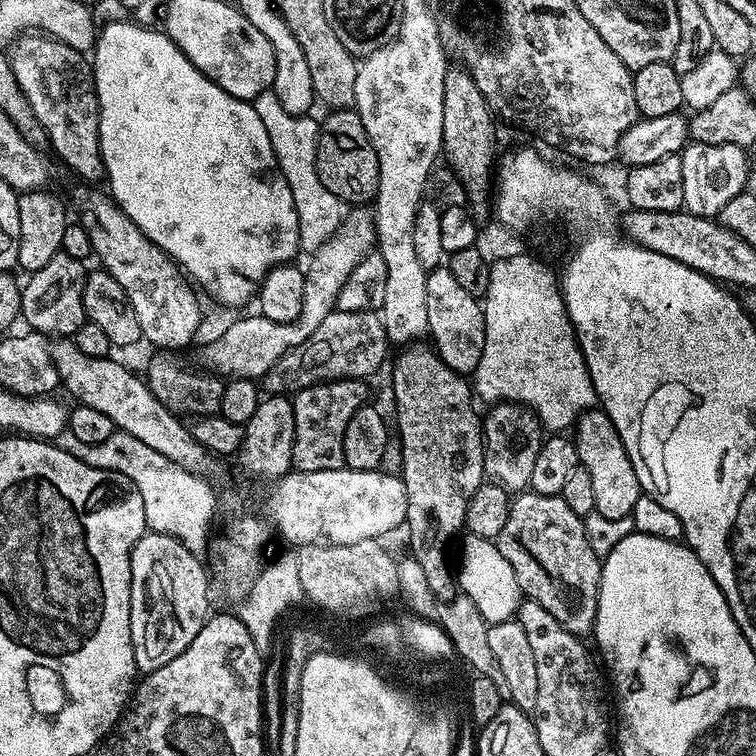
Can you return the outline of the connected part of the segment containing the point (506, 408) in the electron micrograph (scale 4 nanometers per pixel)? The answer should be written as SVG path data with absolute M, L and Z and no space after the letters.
M496 402L482 420L484 433L484 470L495 483L509 490L524 490L529 487L528 479L534 474L534 458L542 443L542 425L536 413L523 404Z

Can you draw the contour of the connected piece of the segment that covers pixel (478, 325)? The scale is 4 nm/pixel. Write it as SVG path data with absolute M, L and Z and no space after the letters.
M447 266L431 269L426 278L426 318L428 336L434 350L450 366L450 370L461 374L475 373L478 362L482 362L482 350L486 342L484 309L477 297L466 294L452 271Z

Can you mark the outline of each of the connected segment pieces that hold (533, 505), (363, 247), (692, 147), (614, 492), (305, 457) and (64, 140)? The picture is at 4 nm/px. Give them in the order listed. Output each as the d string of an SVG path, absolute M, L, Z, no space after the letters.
M524 490L517 496L520 497L512 500L506 526L502 526L502 534L496 537L495 543L503 558L513 567L523 595L546 606L546 610L550 610L550 614L554 614L554 618L558 618L558 622L566 630L581 638L587 637L587 632L589 635L596 626L602 560L599 555L596 557L596 552L588 541L588 532L584 529L585 521L578 514L574 514L574 510L570 510L570 506L566 506L566 502L559 495Z
M364 206L353 207L347 213L343 226L318 251L311 253L309 260L312 261L304 268L306 290L302 290L302 314L298 314L294 322L270 322L256 314L234 321L201 350L203 367L221 378L259 381L270 366L282 358L282 354L302 346L302 342L306 342L306 338L318 330L326 314L337 311L338 294L342 294L346 278L354 274L354 266L358 266L358 262L362 262L362 258L366 258L375 248L376 222L373 213Z
M689 143L679 153L682 162L682 194L684 208L695 216L719 217L722 206L739 192L745 191L748 180L748 155L736 144Z
M603 410L581 412L574 425L574 439L576 453L580 456L579 467L586 469L590 474L590 482L594 485L595 515L604 520L627 521L634 510L634 502L638 502L642 493L638 474L626 454L626 446L618 430L614 430L614 422L610 422Z
M327 380L325 384L303 388L291 397L294 410L292 467L295 471L338 470L345 467L346 426L350 426L350 418L365 407L364 387L366 384L362 380Z
M25 34L12 41L8 61L14 70L14 78L18 78L18 86L22 86L22 94L26 94L26 102L30 102L34 110L34 118L42 122L42 130L46 130L48 135L48 144L60 155L61 162L73 168L84 179L81 181L103 181L105 174L100 153L100 107L96 97L96 79L92 77L92 65L85 53L66 46L61 40L53 40L47 34Z

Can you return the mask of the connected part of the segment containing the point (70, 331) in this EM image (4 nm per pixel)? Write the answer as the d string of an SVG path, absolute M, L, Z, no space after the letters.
M59 252L42 266L42 270L31 273L22 284L20 293L20 315L23 323L31 331L39 332L48 338L72 338L86 322L82 290L86 268L70 254Z

